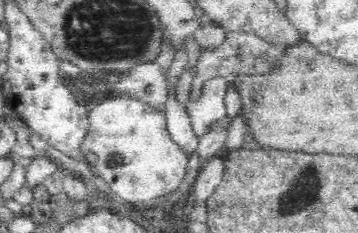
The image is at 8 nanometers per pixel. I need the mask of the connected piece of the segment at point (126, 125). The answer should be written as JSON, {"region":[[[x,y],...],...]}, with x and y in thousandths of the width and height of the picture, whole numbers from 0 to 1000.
{"region":[[[344,399],[341,412],[327,403],[296,412],[246,481],[246,549],[223,618],[223,657],[237,670],[246,652],[263,652],[274,670],[260,725],[293,773],[307,824],[372,876],[425,863],[439,845],[492,824],[508,798],[508,773],[525,721],[520,652],[469,575],[461,476],[444,472],[439,455],[425,455],[380,412]]]}

